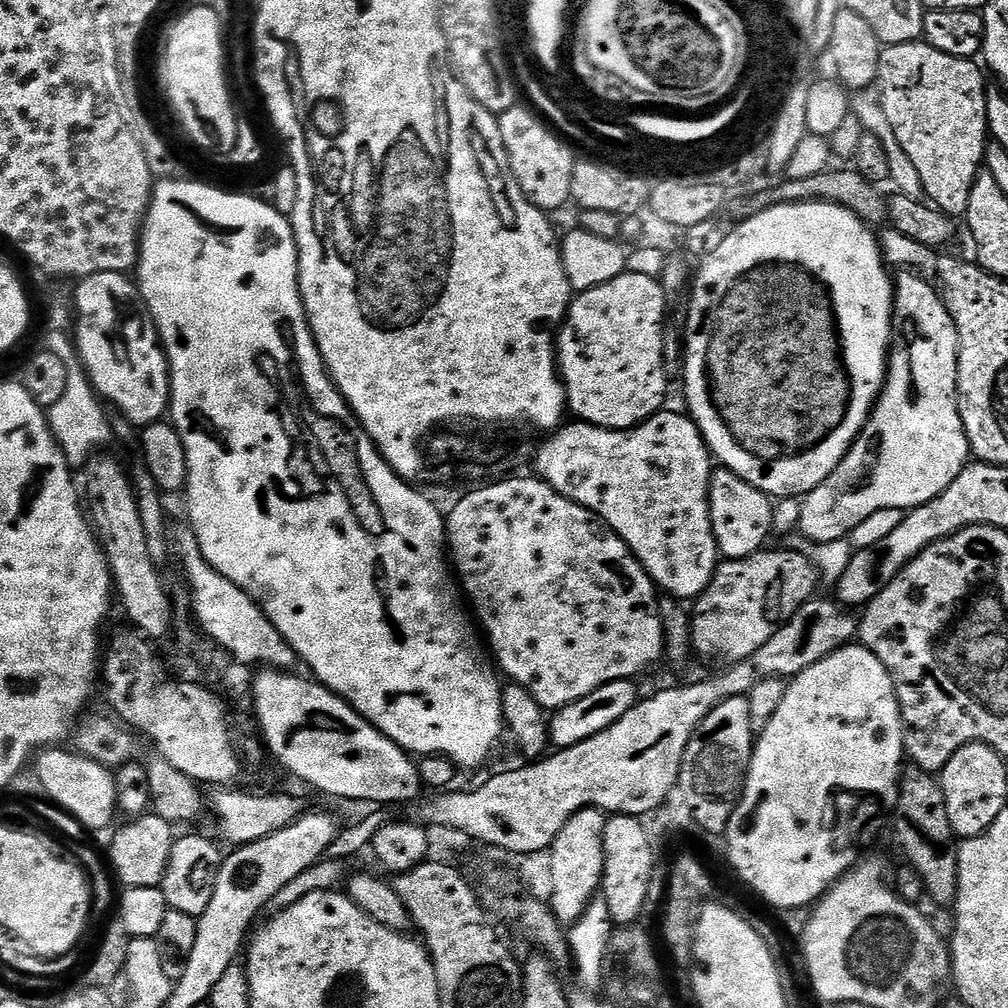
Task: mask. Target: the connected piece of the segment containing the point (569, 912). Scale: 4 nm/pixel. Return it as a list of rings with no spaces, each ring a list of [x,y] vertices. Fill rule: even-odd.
[[[583,808],[578,814],[562,826],[562,830],[556,835],[556,841],[552,843],[550,855],[552,857],[552,870],[554,880],[554,892],[550,901],[553,917],[561,926],[571,926],[575,920],[582,918],[586,906],[601,891],[604,879],[604,831],[606,830],[605,813],[597,808]]]

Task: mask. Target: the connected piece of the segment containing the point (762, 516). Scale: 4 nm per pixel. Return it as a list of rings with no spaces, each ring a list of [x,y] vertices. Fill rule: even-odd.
[[[717,467],[710,478],[708,509],[716,551],[724,560],[741,560],[761,551],[772,532],[773,501],[762,490],[750,486],[728,468]]]

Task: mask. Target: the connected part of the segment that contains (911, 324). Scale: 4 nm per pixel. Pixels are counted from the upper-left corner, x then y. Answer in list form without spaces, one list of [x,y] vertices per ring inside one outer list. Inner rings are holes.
[[[911,270],[901,271],[894,280],[892,343],[888,354],[888,370],[884,373],[884,387],[880,390],[880,397],[876,399],[876,404],[872,407],[872,412],[869,414],[867,422],[862,426],[858,438],[850,446],[850,450],[842,458],[842,462],[838,462],[838,466],[832,471],[830,478],[826,478],[826,482],[822,482],[814,491],[807,493],[807,495],[803,497],[802,503],[804,503],[804,505],[800,508],[799,535],[803,536],[806,540],[811,540],[813,544],[834,542],[835,540],[848,538],[854,528],[858,526],[860,522],[866,521],[866,518],[868,518],[870,514],[875,514],[878,510],[890,510],[891,508],[900,508],[903,510],[920,508],[926,502],[938,498],[938,494],[942,494],[942,490],[946,490],[946,486],[950,486],[950,482],[954,482],[954,478],[958,478],[958,474],[965,468],[970,460],[968,439],[964,433],[962,418],[958,410],[958,402],[956,401],[959,349],[958,330],[954,326],[952,315],[948,312],[947,306],[944,305],[944,297],[940,295],[939,291],[937,291],[925,277]]]

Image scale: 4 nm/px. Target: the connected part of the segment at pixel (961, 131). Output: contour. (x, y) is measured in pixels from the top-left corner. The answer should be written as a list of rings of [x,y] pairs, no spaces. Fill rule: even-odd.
[[[923,42],[889,44],[881,51],[876,75],[875,87],[880,88],[880,105],[882,110],[886,110],[886,119],[902,150],[906,150],[906,155],[910,162],[914,162],[922,178],[924,196],[941,212],[953,218],[963,217],[968,211],[970,190],[974,186],[974,178],[984,168],[984,151],[990,143],[986,118],[988,88],[984,84],[985,73],[976,63],[975,59],[963,60],[942,54],[942,50],[934,50],[934,46]]]

